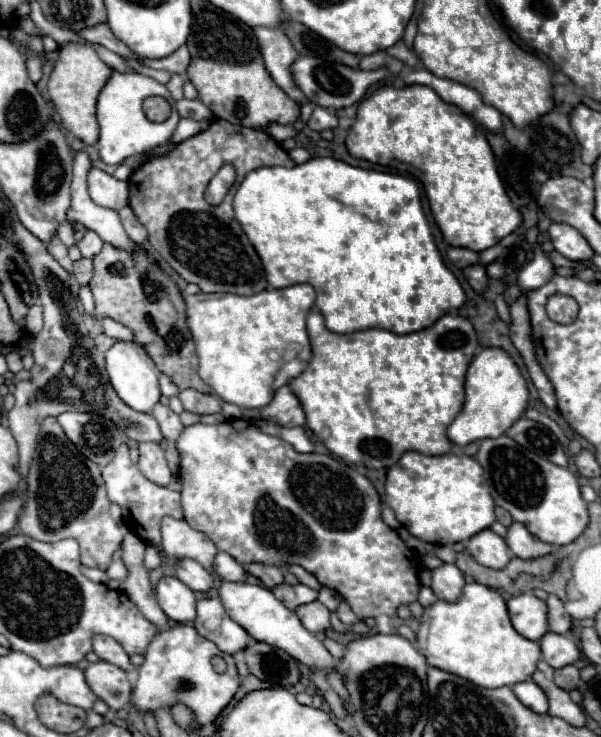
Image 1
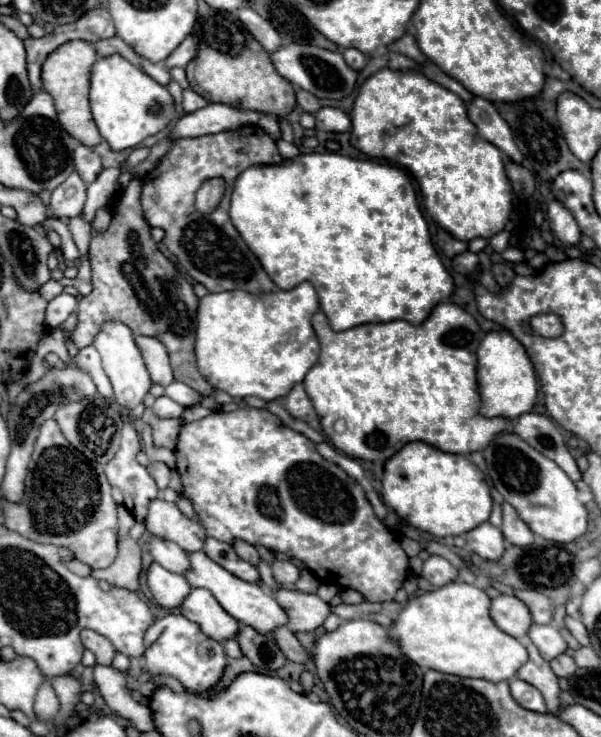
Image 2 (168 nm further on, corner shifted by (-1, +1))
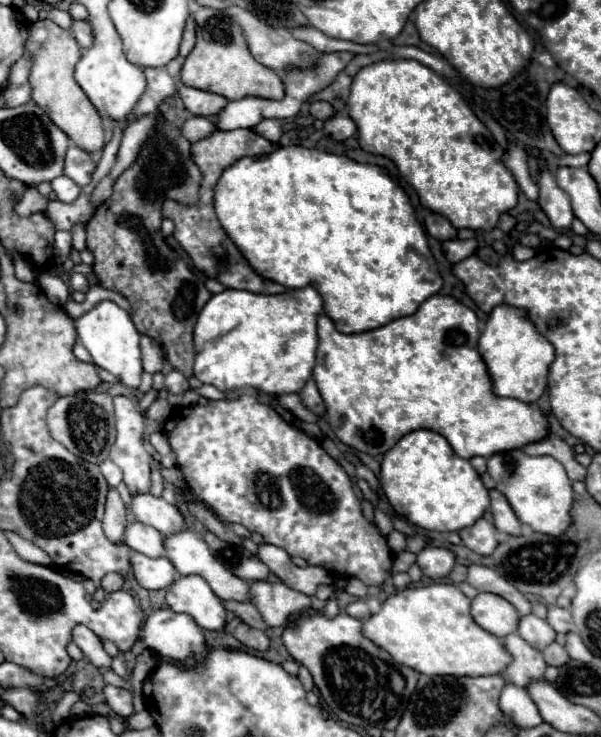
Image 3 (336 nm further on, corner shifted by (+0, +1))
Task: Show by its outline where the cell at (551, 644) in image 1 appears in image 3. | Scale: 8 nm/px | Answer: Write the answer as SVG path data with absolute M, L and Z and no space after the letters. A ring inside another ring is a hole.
M535 615L521 617L517 631L537 651L543 651L547 645L551 645L555 641L555 635L557 635L547 621L543 621L543 619L535 617Z

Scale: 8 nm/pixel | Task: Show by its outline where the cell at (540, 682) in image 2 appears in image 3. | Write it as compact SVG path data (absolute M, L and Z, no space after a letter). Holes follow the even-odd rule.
M511 633L503 639L503 645L513 655L513 663L505 669L507 681L527 687L531 681L543 681L547 663L539 651L535 651L525 639L517 633Z

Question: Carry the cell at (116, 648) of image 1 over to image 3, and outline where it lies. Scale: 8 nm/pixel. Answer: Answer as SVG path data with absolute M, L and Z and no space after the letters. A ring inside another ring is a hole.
M77 625L73 629L73 641L79 645L79 649L87 655L87 659L95 665L95 667L111 667L111 657L107 655L107 651L103 649L103 641L85 625Z

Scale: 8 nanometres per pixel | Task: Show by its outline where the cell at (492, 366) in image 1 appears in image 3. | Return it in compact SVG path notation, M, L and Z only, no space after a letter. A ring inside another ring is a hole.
M499 305L491 311L485 331L479 337L479 353L493 379L493 393L497 397L511 397L523 403L535 403L547 385L547 369L555 359L555 351L543 339L535 325L523 317L523 311Z

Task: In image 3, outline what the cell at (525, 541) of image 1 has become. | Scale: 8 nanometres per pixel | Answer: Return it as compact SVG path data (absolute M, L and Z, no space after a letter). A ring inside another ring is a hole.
M491 489L489 495L491 495L491 511L493 511L493 521L495 521L497 531L503 531L513 537L521 535L521 523L519 523L517 515L513 513L511 505L507 503L505 495L499 493L497 489Z

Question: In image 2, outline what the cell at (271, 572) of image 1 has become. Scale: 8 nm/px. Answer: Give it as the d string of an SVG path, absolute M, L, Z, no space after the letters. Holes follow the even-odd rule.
M236 539L236 543L234 543L234 549L236 549L236 553L244 559L244 561L248 561L248 563L252 563L252 565L258 565L258 561L260 561L260 555L258 555L258 551L254 549L254 545L250 545L250 543L244 543L242 539Z

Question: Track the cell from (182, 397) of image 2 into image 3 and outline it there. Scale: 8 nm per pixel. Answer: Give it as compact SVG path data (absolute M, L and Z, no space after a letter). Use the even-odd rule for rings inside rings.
M169 371L165 375L165 391L171 395L181 395L189 389L189 381L179 373L179 371Z

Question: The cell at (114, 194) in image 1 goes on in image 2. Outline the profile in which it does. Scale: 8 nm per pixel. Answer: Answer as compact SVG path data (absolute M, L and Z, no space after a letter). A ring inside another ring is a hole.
M78 145L74 149L74 167L76 167L78 175L84 179L84 183L92 183L98 177L98 173L102 171L100 157L86 145Z

